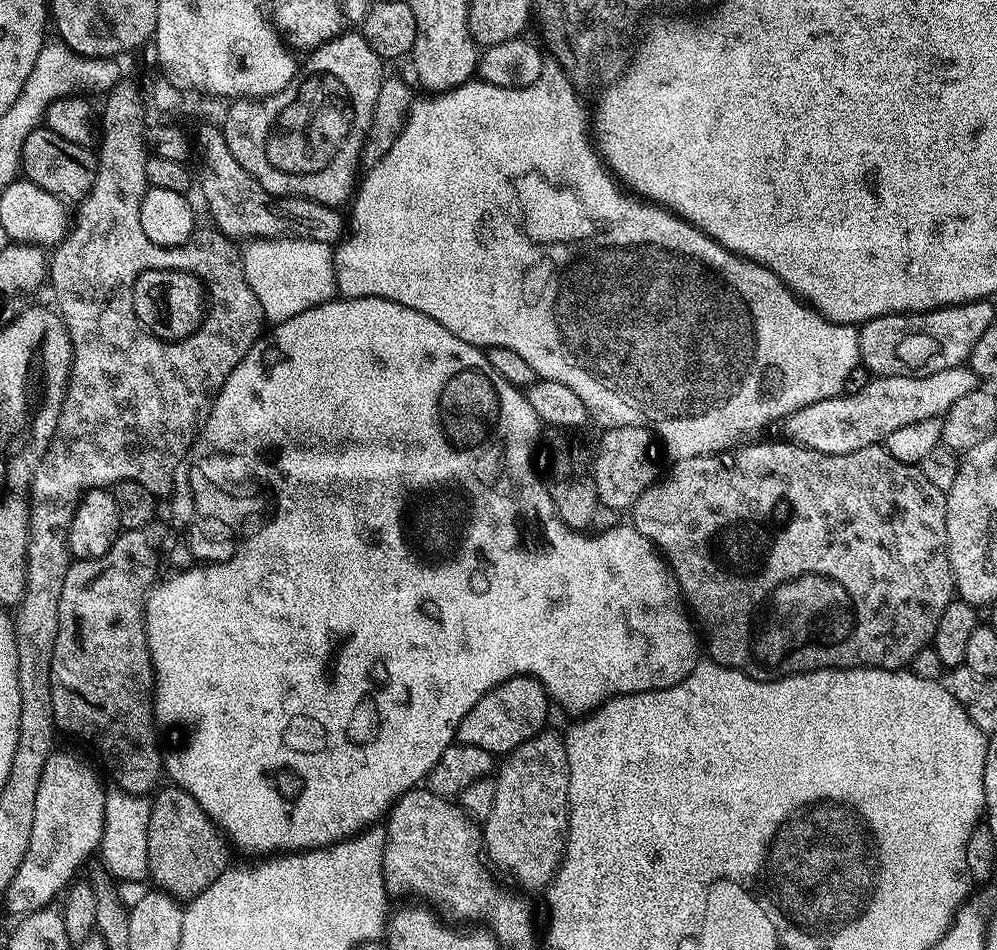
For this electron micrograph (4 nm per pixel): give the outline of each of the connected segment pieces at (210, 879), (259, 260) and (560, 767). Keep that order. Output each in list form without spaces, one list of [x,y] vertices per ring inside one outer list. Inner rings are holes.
[[[161,787],[151,797],[148,875],[151,883],[159,891],[167,892],[169,896],[187,902],[202,894],[206,886],[213,884],[223,872],[228,871],[229,849],[226,847],[225,837],[202,810],[202,806],[198,806],[196,799],[181,788],[167,787]]]
[[[256,238],[245,243],[242,248],[245,281],[250,290],[257,296],[264,311],[264,319],[275,326],[294,318],[294,314],[302,314],[302,310],[310,310],[319,304],[327,304],[337,295],[336,267],[332,261],[333,249],[322,242],[303,238]]]
[[[556,730],[539,732],[501,760],[504,761],[499,761],[494,776],[494,806],[482,824],[482,844],[493,865],[513,872],[517,882],[528,888],[543,889],[552,883],[568,839],[568,788],[564,784],[568,759],[564,737]]]

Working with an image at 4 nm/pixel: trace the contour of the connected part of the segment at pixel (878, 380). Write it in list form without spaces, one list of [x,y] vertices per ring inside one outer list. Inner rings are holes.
[[[967,366],[915,376],[878,376],[869,379],[858,394],[831,396],[785,416],[783,439],[822,454],[866,450],[866,446],[883,445],[885,438],[894,434],[894,430],[902,430],[902,426],[943,417],[958,398],[977,391],[981,384],[981,377]]]

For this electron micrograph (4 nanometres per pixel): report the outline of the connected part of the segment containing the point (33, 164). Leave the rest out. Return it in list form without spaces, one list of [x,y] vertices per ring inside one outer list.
[[[41,126],[33,130],[30,138],[26,138],[22,146],[20,166],[23,179],[32,181],[34,186],[54,194],[59,200],[79,202],[94,186],[96,158],[97,153],[91,147],[66,142],[66,138],[54,134],[46,126]]]

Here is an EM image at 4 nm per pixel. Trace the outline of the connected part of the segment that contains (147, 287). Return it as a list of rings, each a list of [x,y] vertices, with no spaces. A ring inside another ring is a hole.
[[[176,269],[144,271],[131,292],[133,316],[141,327],[161,340],[179,341],[200,326],[206,314],[206,292],[197,277]]]

